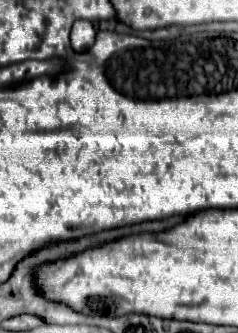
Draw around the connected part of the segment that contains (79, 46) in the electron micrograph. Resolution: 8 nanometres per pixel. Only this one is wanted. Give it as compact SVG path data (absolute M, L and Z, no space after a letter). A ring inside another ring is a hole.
M76 20L74 26L72 26L72 34L70 34L70 40L72 40L72 48L74 52L86 52L90 50L90 46L94 44L94 38L96 38L96 28L90 20Z

